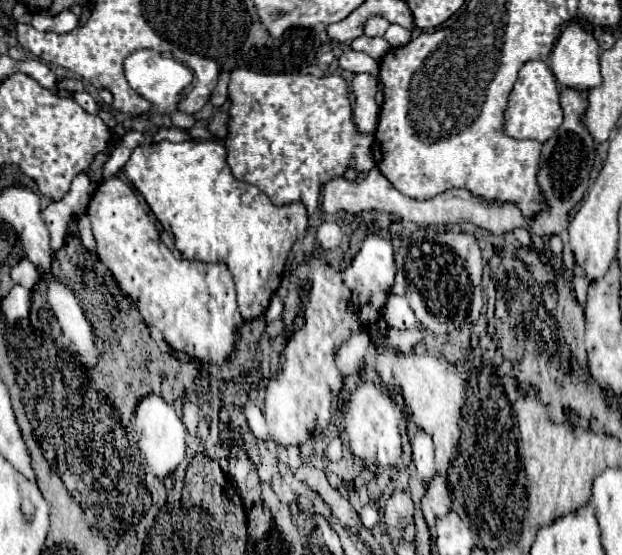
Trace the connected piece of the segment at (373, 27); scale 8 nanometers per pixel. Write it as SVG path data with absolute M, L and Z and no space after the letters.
M372 17L372 19L366 23L364 35L368 35L368 37L382 37L388 27L390 27L390 23L388 23L386 19L382 19L382 17Z

